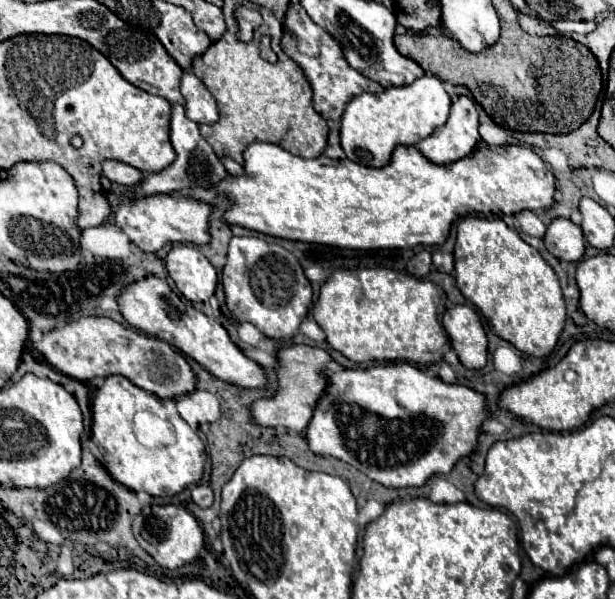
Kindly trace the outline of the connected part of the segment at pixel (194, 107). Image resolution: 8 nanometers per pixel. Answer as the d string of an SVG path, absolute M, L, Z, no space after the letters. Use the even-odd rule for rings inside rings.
M191 67L183 73L181 93L185 97L185 111L191 121L195 121L199 125L211 125L211 123L219 121L217 103L213 101L211 93L205 89L205 85L201 85L201 79L197 79L197 75L193 73Z

